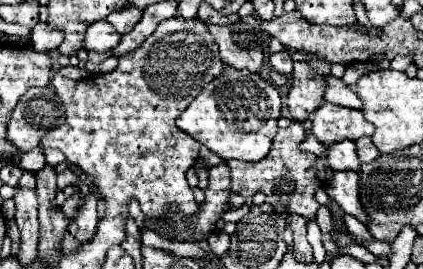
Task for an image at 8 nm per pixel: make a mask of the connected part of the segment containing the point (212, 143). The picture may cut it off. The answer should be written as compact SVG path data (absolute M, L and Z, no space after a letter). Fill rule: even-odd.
M224 66L222 76L216 76L206 84L206 88L202 88L200 96L196 96L192 104L178 116L176 124L222 160L234 158L244 162L258 162L270 152L278 130L278 118L280 94L276 86L272 86L260 74Z

